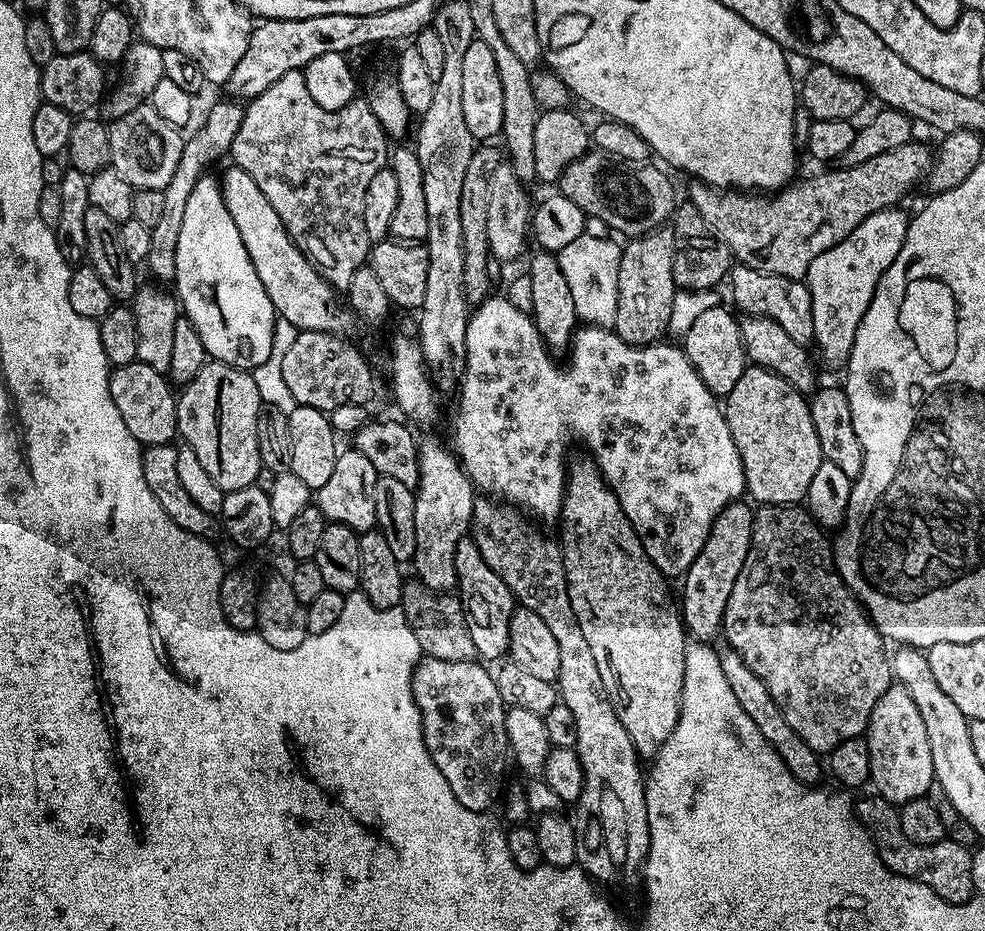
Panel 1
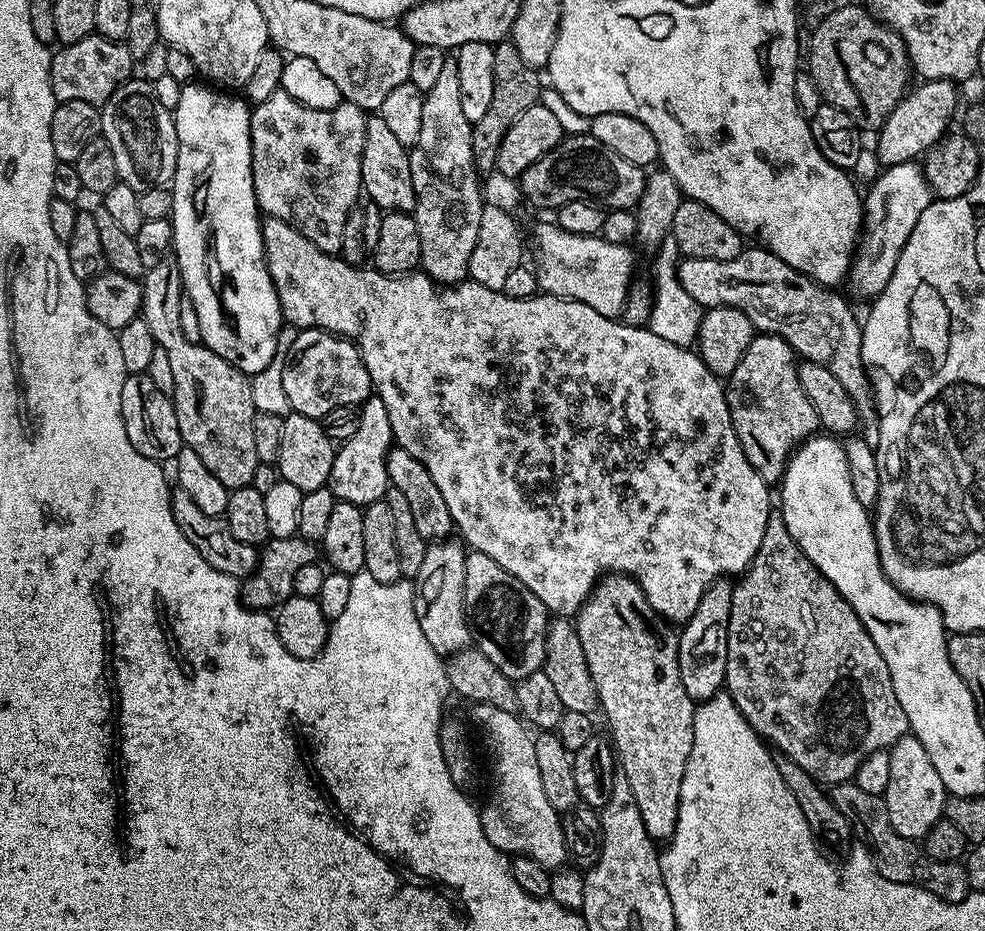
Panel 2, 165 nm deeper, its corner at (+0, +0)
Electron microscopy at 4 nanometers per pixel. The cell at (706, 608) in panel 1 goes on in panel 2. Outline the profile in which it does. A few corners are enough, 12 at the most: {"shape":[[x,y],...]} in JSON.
{"shape":[[716,579],[679,629],[694,702],[724,688],[732,589]]}

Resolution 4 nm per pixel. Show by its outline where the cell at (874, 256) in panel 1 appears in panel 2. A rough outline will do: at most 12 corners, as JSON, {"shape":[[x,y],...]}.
{"shape":[[919,163],[889,164],[863,197],[846,281],[879,296],[934,199]]}

